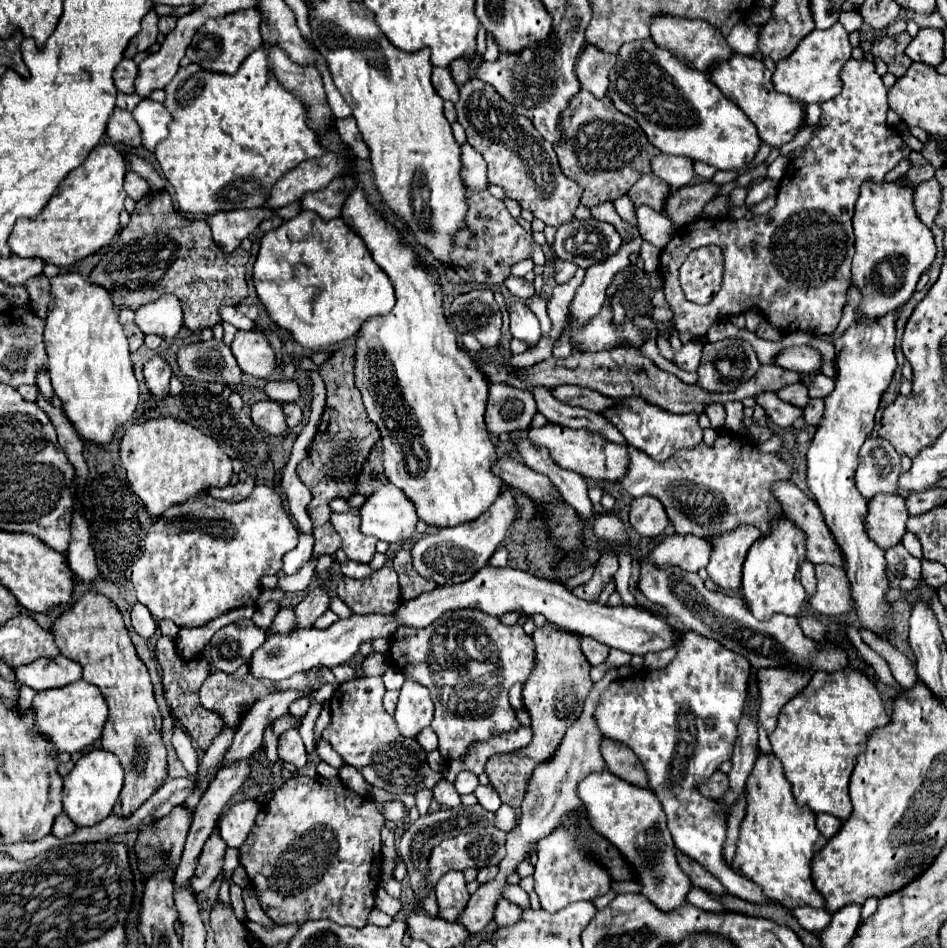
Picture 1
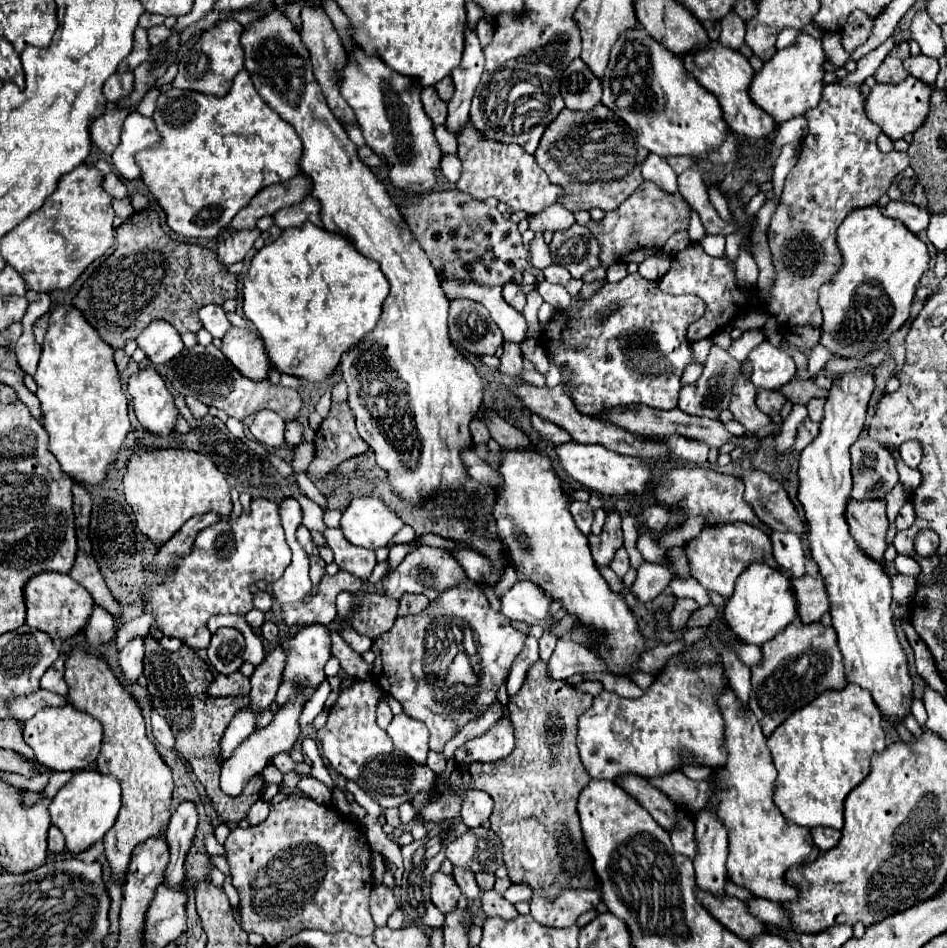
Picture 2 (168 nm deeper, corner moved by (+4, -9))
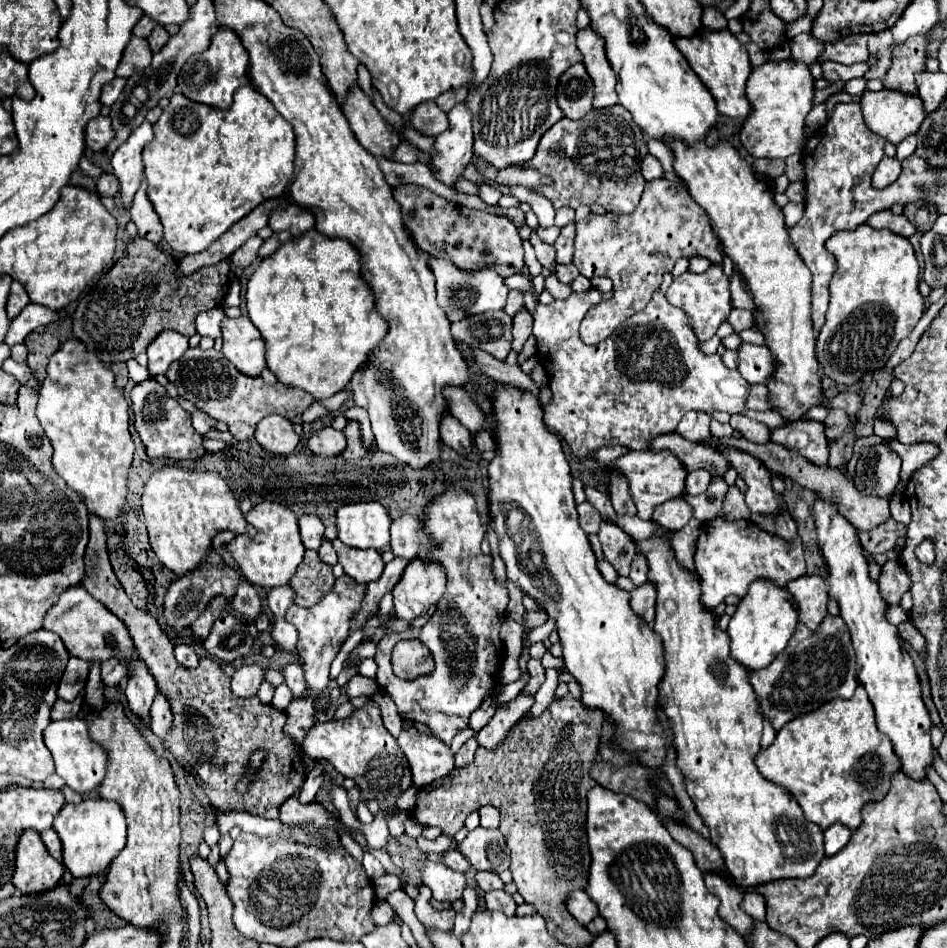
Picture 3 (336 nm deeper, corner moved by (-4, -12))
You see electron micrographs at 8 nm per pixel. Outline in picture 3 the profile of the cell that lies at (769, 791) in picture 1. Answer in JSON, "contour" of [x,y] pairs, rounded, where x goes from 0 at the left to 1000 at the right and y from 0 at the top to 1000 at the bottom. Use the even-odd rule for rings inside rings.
{"contour":[[[699,557],[688,568],[672,572],[672,584],[682,589],[684,612],[693,618],[691,667],[697,669],[703,688],[703,711],[697,719],[697,745],[712,772],[716,795],[714,810],[722,819],[724,835],[731,842],[735,857],[752,880],[752,890],[760,897],[767,916],[779,935],[803,935],[824,926],[857,924],[866,907],[872,903],[868,892],[870,878],[849,863],[847,852],[832,833],[809,823],[796,806],[796,797],[815,785],[819,772],[811,755],[803,751],[803,741],[790,717],[792,709],[771,692],[771,671],[758,662],[756,648],[739,637],[739,612],[735,603],[714,591],[707,568]]]}

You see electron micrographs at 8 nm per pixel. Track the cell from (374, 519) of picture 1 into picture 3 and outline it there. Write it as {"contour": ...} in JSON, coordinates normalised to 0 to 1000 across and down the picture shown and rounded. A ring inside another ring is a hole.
{"contour":[[[399,530],[363,532],[355,538],[357,570],[372,578],[405,580],[412,572],[412,544]]]}

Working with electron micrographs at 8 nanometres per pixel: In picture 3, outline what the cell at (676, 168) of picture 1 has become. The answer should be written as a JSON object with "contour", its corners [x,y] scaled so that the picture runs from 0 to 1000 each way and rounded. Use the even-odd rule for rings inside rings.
{"contour":[[[688,162],[680,165],[680,169],[678,169],[678,175],[676,175],[676,179],[678,179],[678,186],[680,186],[682,190],[699,188],[699,184],[701,184],[701,179],[699,179],[699,173],[697,173],[697,169],[695,169],[695,167],[691,167]]]}

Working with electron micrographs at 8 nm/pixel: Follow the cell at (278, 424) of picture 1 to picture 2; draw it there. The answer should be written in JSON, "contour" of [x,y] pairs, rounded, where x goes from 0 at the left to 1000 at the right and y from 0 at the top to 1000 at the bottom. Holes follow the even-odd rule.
{"contour":[[[277,431],[268,440],[264,448],[264,457],[277,469],[298,472],[300,469],[300,442],[285,431]]]}

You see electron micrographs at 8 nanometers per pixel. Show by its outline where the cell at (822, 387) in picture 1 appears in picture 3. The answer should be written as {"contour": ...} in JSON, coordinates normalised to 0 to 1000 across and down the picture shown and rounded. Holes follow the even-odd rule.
{"contour":[[[876,432],[870,449],[872,449],[874,473],[876,473],[874,492],[891,494],[902,477],[902,466],[904,466],[902,445],[891,432]]]}

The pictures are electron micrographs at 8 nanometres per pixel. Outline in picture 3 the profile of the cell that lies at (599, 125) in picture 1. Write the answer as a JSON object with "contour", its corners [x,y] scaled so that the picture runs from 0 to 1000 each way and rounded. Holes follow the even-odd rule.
{"contour":[[[650,110],[644,114],[636,116],[625,116],[612,127],[591,127],[587,129],[572,146],[570,146],[570,156],[566,156],[566,165],[558,169],[558,173],[547,173],[553,177],[566,177],[570,184],[577,184],[583,188],[583,196],[570,198],[570,205],[577,207],[585,219],[602,217],[610,219],[615,215],[634,215],[646,226],[665,226],[674,213],[676,213],[676,203],[680,203],[680,188],[676,184],[676,173],[678,167],[684,162],[682,156],[682,143],[678,135],[667,127],[667,120]]]}

